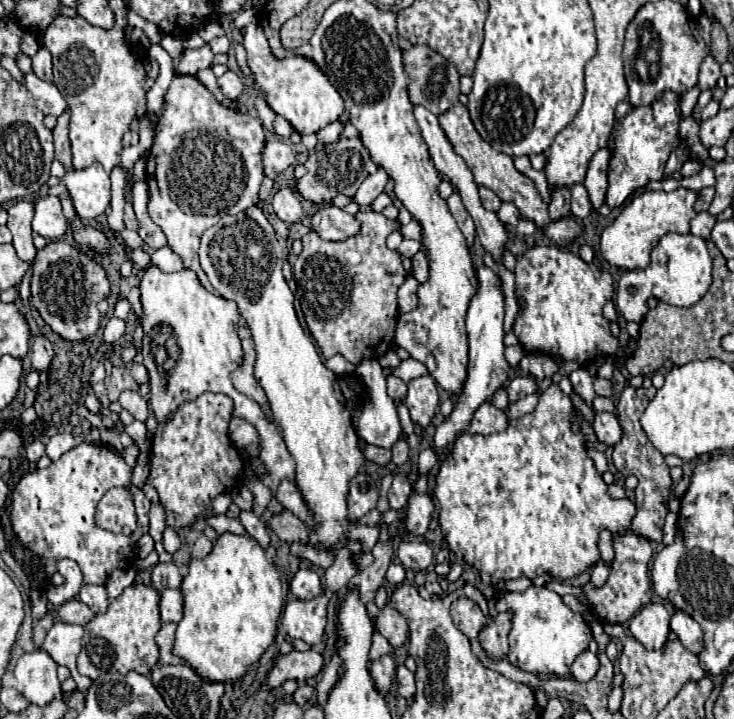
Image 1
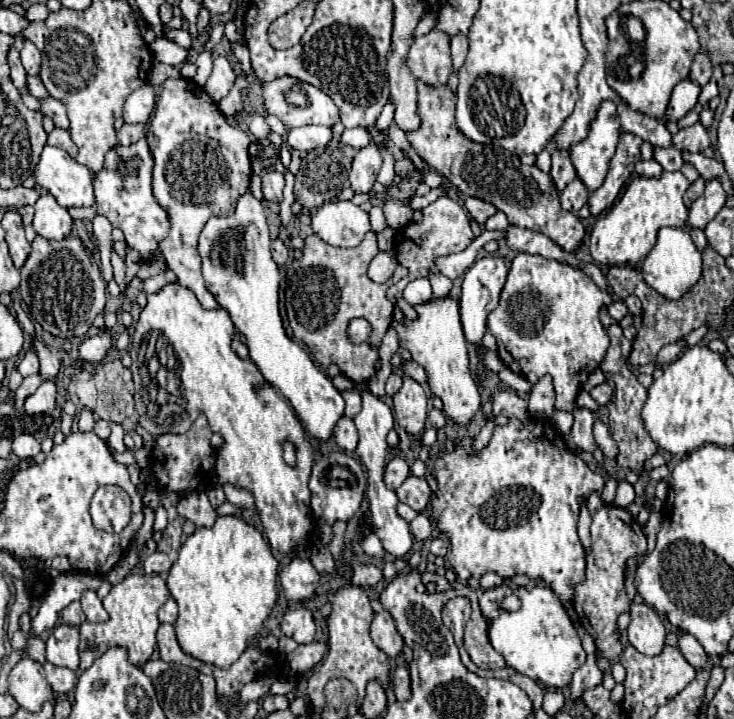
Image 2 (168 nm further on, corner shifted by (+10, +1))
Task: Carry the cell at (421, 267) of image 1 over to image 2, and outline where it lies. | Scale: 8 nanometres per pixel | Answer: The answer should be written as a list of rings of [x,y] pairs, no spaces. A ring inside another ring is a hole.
[[[415,279],[403,291],[403,299],[409,305],[417,305],[417,303],[429,303],[429,301],[433,301],[435,295],[433,295],[431,283],[427,279]]]

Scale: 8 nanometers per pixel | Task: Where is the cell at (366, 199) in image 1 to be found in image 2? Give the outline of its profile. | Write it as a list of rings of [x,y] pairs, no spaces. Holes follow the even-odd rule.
[[[371,143],[369,147],[357,151],[355,159],[353,159],[353,167],[351,167],[351,173],[349,173],[349,181],[351,181],[351,187],[355,193],[369,193],[375,179],[377,179],[377,173],[381,169],[381,153],[379,153],[379,147],[375,143]]]

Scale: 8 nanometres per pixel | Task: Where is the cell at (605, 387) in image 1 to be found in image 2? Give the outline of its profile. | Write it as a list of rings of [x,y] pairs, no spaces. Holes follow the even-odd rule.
[[[601,383],[601,385],[597,385],[595,389],[591,389],[591,397],[593,397],[601,407],[609,405],[611,399],[613,399],[613,385],[611,385],[611,383]]]

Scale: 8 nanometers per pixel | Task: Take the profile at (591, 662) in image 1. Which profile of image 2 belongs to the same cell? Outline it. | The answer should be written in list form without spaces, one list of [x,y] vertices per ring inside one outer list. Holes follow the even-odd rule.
[[[589,655],[585,665],[581,665],[575,673],[573,673],[573,681],[571,681],[571,699],[573,701],[579,701],[583,691],[589,689],[589,687],[597,687],[601,683],[601,669],[597,667],[595,663],[595,657]]]

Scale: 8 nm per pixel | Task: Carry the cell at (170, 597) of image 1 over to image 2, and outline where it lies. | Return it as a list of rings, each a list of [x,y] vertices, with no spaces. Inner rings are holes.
[[[169,597],[165,605],[161,605],[161,609],[159,609],[159,621],[161,623],[175,623],[177,621],[177,603],[175,603],[173,597]]]

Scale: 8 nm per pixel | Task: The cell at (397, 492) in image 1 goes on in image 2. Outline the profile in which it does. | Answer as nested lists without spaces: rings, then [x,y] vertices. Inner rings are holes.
[[[393,457],[389,463],[387,463],[387,469],[385,469],[385,483],[389,489],[399,489],[401,483],[407,479],[409,475],[409,465],[405,463],[403,457]]]

